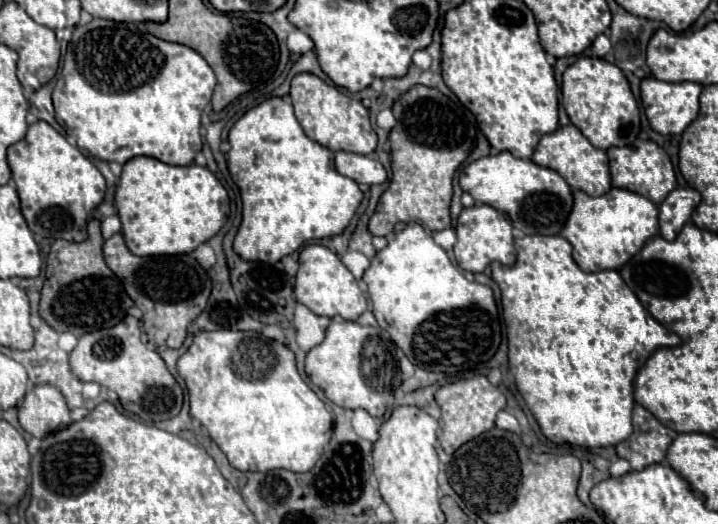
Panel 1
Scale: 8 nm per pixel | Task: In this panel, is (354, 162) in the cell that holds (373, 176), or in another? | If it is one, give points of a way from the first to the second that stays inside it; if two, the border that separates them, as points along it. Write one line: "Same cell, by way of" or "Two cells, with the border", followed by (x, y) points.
Same cell, by way of (365, 166)

